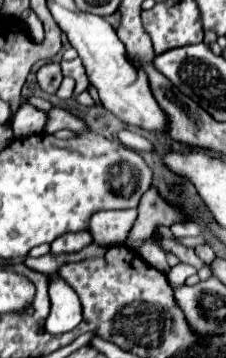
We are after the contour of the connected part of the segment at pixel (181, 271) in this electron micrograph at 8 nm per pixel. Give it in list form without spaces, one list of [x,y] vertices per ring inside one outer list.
[[[180,263],[178,267],[174,267],[172,271],[170,271],[170,275],[168,275],[168,281],[172,283],[172,287],[178,287],[178,285],[182,285],[190,275],[194,275],[196,273],[196,269],[194,267],[188,267],[188,265],[184,265],[184,263]]]

